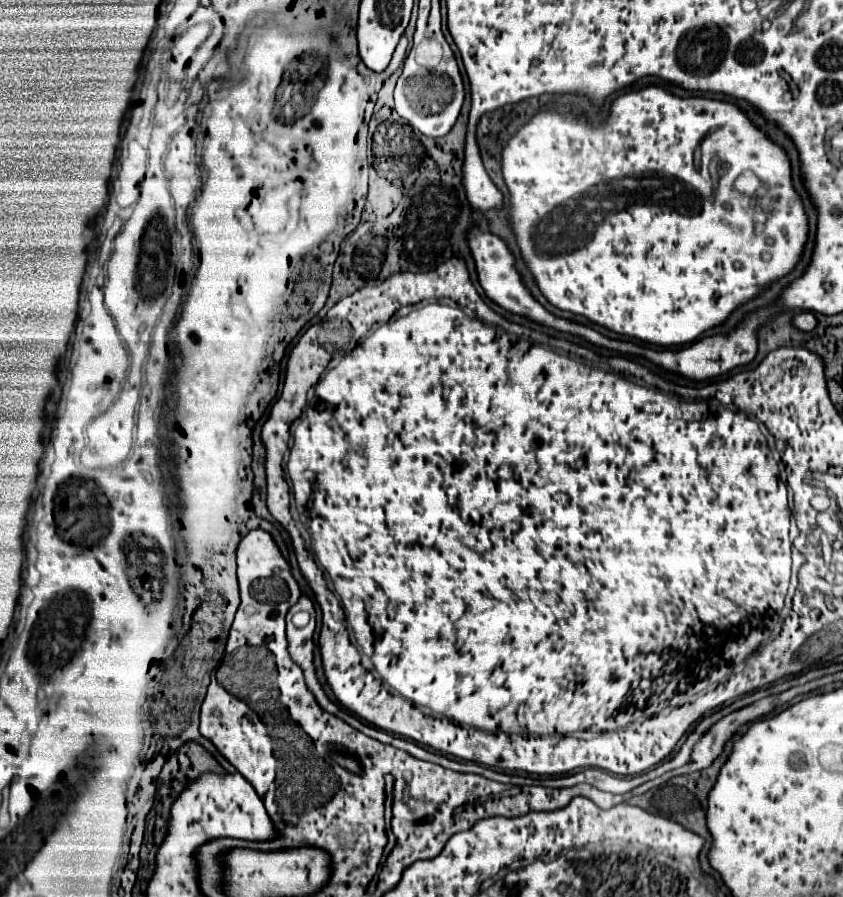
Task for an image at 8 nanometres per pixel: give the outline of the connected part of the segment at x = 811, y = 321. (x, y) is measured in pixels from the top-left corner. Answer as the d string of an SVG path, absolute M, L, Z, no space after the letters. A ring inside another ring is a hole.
M796 314L796 316L794 316L794 320L792 320L792 324L794 324L796 328L800 328L800 330L810 332L810 330L814 330L814 328L816 328L818 320L816 320L816 316L814 316L814 314Z

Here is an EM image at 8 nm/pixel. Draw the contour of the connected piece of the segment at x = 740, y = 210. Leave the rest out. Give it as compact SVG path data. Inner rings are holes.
M646 86L638 92L628 92L618 96L612 104L610 118L604 126L590 126L582 120L576 120L574 116L568 114L566 108L536 114L528 124L524 124L512 136L508 146L502 150L502 174L510 190L512 228L518 236L518 246L522 250L522 256L526 258L528 268L532 270L542 294L560 310L582 314L594 324L606 326L618 334L634 336L652 344L672 346L672 344L694 342L708 328L722 324L732 310L736 310L740 304L763 293L771 283L776 281L776 278L788 274L798 262L798 256L802 254L802 248L808 238L808 220L804 216L802 202L792 188L790 162L786 152L780 146L772 144L764 132L754 128L754 124L746 118L746 114L738 106L720 100L708 100L708 98L678 98L660 86ZM712 162L728 164L728 168L724 172L716 170L716 178L714 178L714 174L710 172ZM744 170L754 172L764 188L764 193L758 190L752 196L752 200L758 202L754 209L749 207L751 197L740 195L733 188L734 180ZM756 224L762 226L760 234L756 234Z

